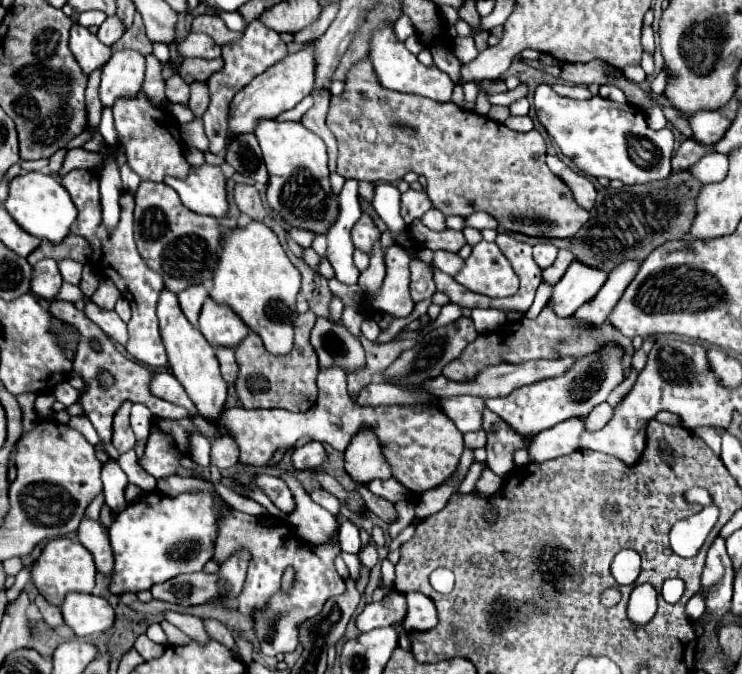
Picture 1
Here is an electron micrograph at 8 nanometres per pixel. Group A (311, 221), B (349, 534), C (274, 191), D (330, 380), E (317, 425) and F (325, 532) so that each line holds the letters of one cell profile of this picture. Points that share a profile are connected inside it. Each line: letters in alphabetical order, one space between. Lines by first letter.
A C
B
D E
F

